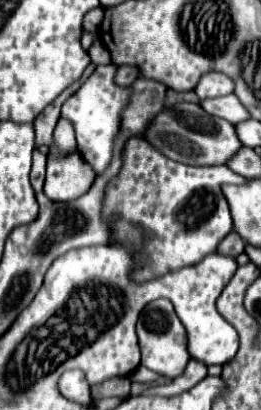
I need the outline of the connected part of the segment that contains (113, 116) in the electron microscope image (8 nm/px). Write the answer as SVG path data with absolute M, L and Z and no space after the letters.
M99 65L93 75L81 85L77 93L73 93L61 107L61 115L69 119L77 133L77 149L83 155L83 159L93 165L97 173L107 169L111 161L111 149L113 149L113 137L119 127L119 113L127 105L129 99L129 87L117 87L113 83L115 67L113 65Z

